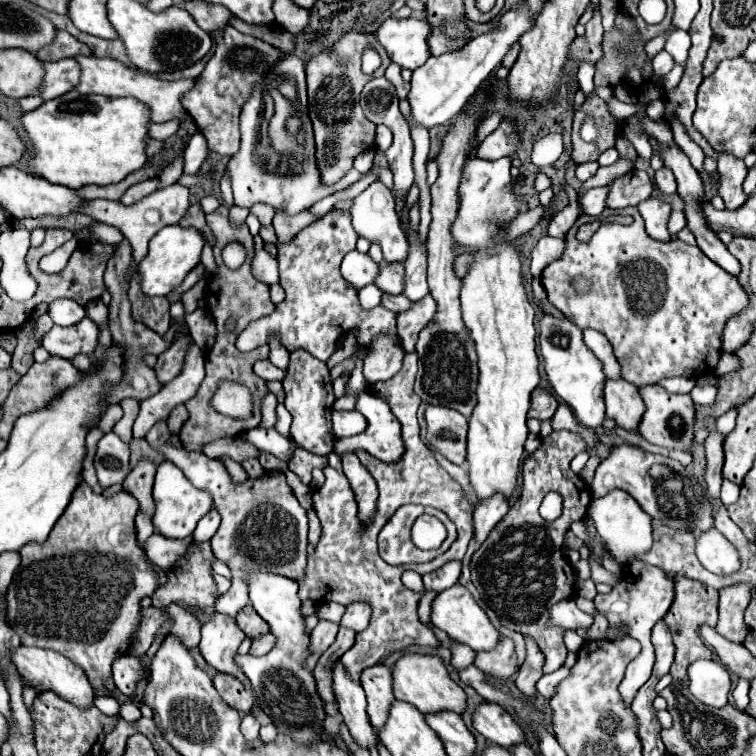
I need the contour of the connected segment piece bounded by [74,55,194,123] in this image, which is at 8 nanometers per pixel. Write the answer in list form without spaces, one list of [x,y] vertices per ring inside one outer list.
[[[76,55],[76,63],[80,65],[80,81],[74,87],[74,91],[80,91],[82,95],[96,93],[96,95],[106,95],[106,97],[134,97],[140,103],[144,103],[150,109],[150,119],[154,123],[164,123],[170,119],[176,119],[182,115],[182,105],[180,105],[180,95],[192,87],[192,79],[180,79],[180,81],[162,81],[152,73],[138,71],[134,67],[128,67],[120,61],[114,59],[100,59],[100,57],[84,57]]]

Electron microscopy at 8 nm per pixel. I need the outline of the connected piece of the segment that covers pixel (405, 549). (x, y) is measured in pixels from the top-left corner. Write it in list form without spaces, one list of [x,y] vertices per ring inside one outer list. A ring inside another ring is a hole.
[[[404,505],[394,513],[394,517],[380,531],[378,553],[386,563],[391,565],[425,563],[442,555],[444,551],[448,551],[448,547],[452,545],[454,539],[456,539],[456,527],[450,523],[450,519],[442,511],[432,509],[432,507],[422,507],[422,505]],[[424,513],[438,517],[448,531],[446,541],[434,551],[422,551],[422,549],[414,547],[414,543],[410,541],[412,523],[416,521],[416,517],[420,517]]]

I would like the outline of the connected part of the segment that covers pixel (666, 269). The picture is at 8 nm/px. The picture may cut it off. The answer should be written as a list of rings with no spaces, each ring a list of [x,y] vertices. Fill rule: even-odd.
[[[628,207],[626,213],[634,217],[634,223],[632,223],[632,225],[626,227],[626,225],[618,225],[618,223],[602,223],[600,229],[594,233],[594,237],[592,237],[588,243],[578,243],[578,239],[576,239],[578,227],[588,221],[588,217],[578,217],[578,221],[574,223],[574,227],[566,233],[566,249],[564,249],[564,255],[562,255],[560,259],[552,261],[552,263],[544,269],[544,273],[542,273],[542,285],[544,285],[546,293],[548,293],[548,301],[550,301],[558,311],[562,311],[568,319],[572,319],[580,329],[596,329],[596,331],[604,333],[604,335],[608,337],[610,345],[614,347],[614,355],[616,355],[616,359],[618,359],[618,363],[620,363],[620,367],[622,367],[622,377],[624,377],[626,381],[630,381],[632,385],[636,385],[636,387],[638,387],[638,385],[648,385],[648,383],[658,383],[658,381],[664,379],[664,377],[676,377],[676,375],[680,375],[680,377],[698,377],[698,375],[702,375],[704,371],[706,371],[706,373],[712,373],[714,367],[716,367],[716,363],[718,363],[718,357],[720,357],[722,329],[724,329],[726,321],[728,321],[734,313],[742,311],[742,309],[748,305],[748,295],[746,295],[746,291],[740,287],[740,283],[736,281],[734,275],[728,275],[724,269],[720,269],[716,263],[712,263],[698,247],[692,247],[692,245],[686,245],[686,243],[680,243],[680,241],[670,241],[670,243],[654,241],[654,239],[646,233],[644,221],[642,221],[638,209],[636,209],[636,207]],[[576,287],[586,287],[586,291],[584,291],[584,293],[578,293]]]

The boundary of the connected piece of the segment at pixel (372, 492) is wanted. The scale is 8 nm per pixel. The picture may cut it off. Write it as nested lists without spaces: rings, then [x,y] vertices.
[[[354,453],[342,455],[342,467],[356,493],[356,501],[360,507],[360,519],[362,523],[366,523],[376,511],[376,495],[378,495],[376,481]]]

